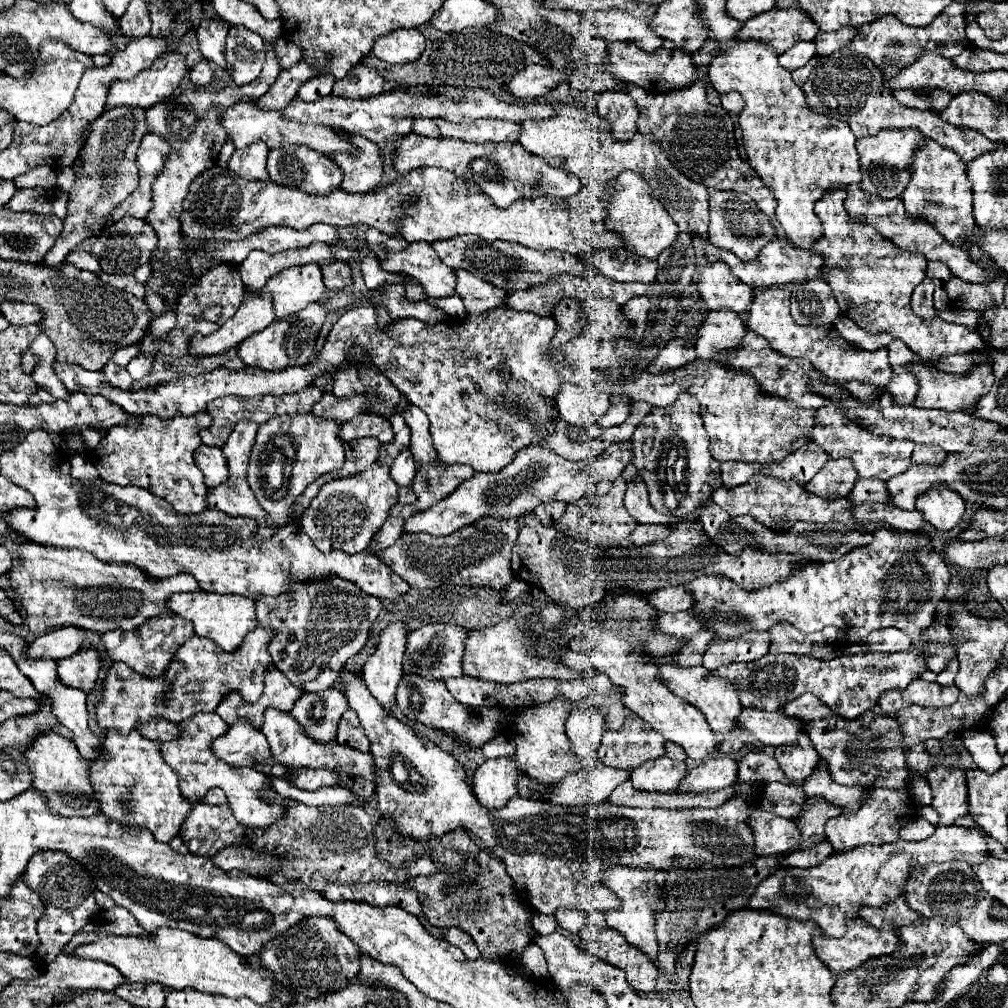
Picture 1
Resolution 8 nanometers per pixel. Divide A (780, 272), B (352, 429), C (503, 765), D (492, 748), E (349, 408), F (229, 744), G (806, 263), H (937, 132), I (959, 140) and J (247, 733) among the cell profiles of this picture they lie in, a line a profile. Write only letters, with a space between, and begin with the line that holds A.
A G
B
C
D
E
F J
H I

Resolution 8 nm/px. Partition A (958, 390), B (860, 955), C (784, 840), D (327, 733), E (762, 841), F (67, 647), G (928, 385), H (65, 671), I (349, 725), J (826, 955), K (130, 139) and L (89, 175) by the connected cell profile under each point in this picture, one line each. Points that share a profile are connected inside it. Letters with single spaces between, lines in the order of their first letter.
A G
B J
C E
D
F
H
I
K L

